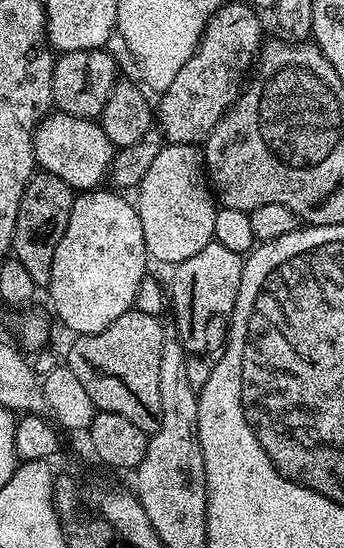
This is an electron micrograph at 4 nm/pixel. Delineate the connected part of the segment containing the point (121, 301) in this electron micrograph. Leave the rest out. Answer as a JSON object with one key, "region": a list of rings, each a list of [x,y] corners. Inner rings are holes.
{"region":[[[108,187],[76,193],[66,235],[54,251],[50,282],[52,305],[69,334],[102,331],[135,306],[138,283],[146,276],[144,264],[149,263],[150,256],[137,206],[124,197]]]}

